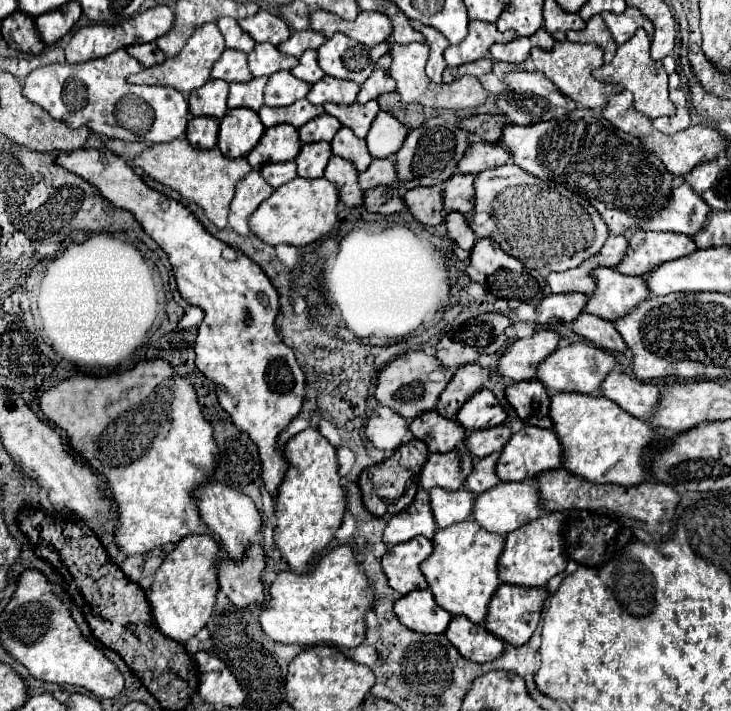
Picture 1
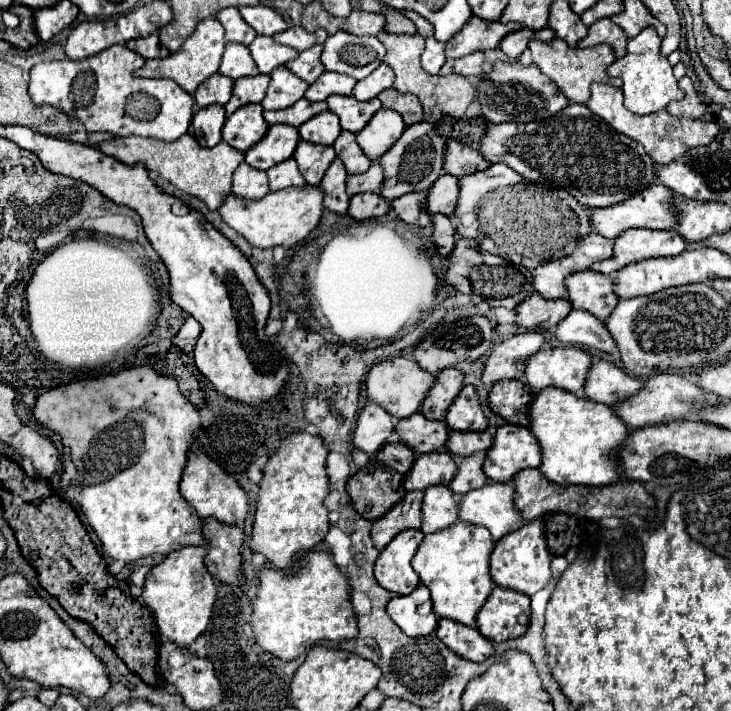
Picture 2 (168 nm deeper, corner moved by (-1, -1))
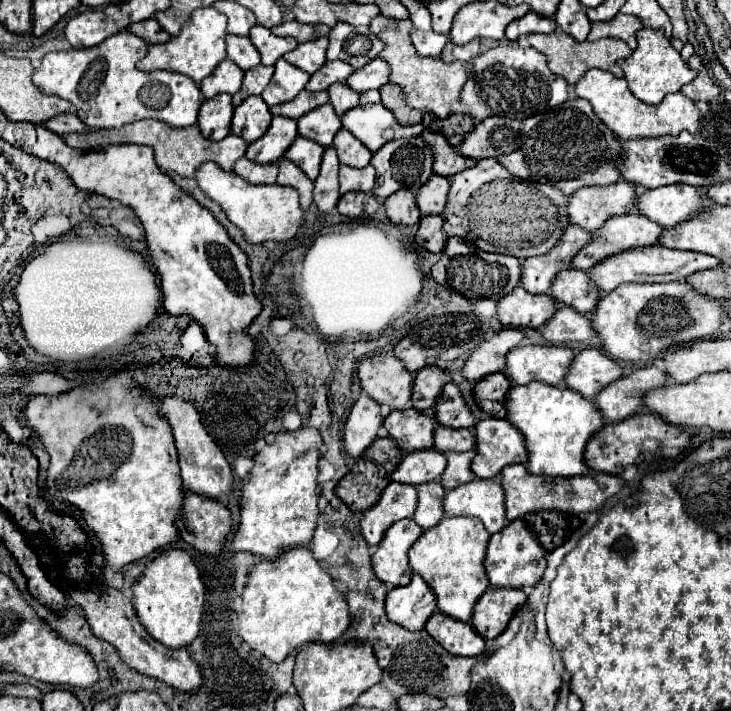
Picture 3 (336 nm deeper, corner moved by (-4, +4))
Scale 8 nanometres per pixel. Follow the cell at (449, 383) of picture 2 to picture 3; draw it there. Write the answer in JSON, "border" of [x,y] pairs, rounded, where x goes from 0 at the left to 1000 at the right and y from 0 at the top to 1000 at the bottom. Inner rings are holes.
{"border":[[[590,513],[590,516],[579,516],[570,530],[568,530],[568,541],[565,541],[565,572],[573,578],[584,578],[595,572],[595,558],[606,550],[611,539],[611,525],[609,519]]]}

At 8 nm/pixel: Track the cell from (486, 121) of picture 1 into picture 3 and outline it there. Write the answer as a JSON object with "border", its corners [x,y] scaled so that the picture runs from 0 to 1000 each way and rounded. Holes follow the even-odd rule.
{"border":[[[614,162],[601,170],[601,187],[606,187],[620,207],[628,207],[628,201],[636,195],[639,184],[644,184],[647,167],[642,162]]]}

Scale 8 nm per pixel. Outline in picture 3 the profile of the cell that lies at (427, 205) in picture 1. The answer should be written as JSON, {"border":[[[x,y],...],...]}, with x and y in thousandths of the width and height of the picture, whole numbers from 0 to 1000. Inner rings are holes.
{"border":[[[546,266],[543,271],[532,274],[527,283],[527,291],[529,291],[529,305],[535,314],[568,316],[576,308],[576,300],[568,286],[568,274],[560,266]]]}

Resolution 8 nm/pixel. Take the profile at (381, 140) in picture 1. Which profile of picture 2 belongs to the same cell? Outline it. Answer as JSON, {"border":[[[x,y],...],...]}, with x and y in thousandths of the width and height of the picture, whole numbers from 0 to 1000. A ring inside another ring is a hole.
{"border":[[[520,152],[509,169],[487,188],[487,197],[506,225],[517,225],[550,191],[555,174],[544,158]]]}

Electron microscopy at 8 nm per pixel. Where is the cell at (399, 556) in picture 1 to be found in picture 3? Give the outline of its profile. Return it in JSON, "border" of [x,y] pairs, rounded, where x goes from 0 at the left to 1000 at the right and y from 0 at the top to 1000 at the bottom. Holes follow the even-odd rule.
{"border":[[[565,730],[543,733],[529,744],[524,761],[510,778],[510,803],[518,817],[540,826],[562,817],[565,800],[560,797],[557,775],[576,755],[576,750],[579,744]]]}

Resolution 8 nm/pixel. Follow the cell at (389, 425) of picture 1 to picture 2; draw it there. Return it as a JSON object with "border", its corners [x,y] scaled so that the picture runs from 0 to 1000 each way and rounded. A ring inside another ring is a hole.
{"border":[[[503,565],[490,582],[482,624],[484,630],[498,633],[503,641],[512,641],[517,630],[523,630],[523,624],[531,622],[536,608],[539,608],[536,585],[523,571]]]}

